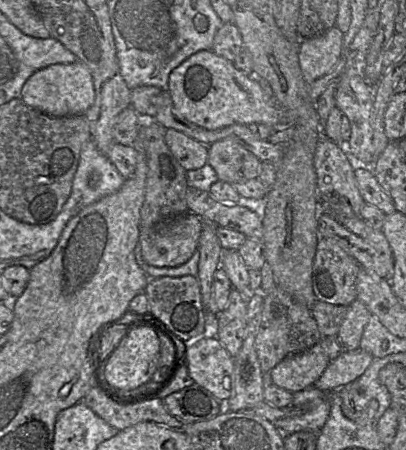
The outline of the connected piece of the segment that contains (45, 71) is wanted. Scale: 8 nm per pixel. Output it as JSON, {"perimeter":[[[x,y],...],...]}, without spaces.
{"perimeter":[[[80,60],[69,64],[50,65],[36,71],[25,82],[21,99],[29,107],[53,117],[84,115],[95,101],[92,74]]]}

